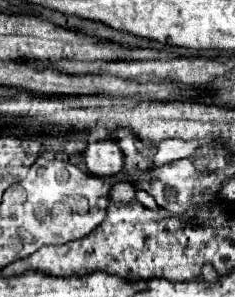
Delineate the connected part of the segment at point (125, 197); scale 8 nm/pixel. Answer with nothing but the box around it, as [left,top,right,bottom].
[110,181,136,201]

